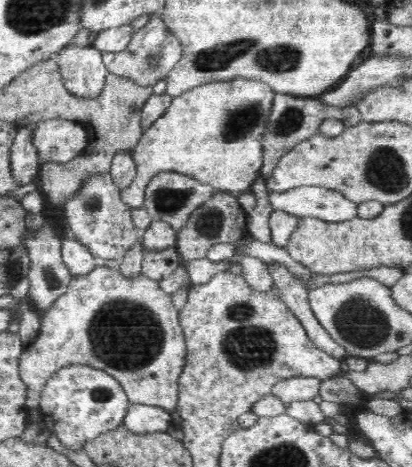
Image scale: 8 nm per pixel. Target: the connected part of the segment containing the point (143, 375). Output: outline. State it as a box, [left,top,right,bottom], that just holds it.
[18,265,186,413]

